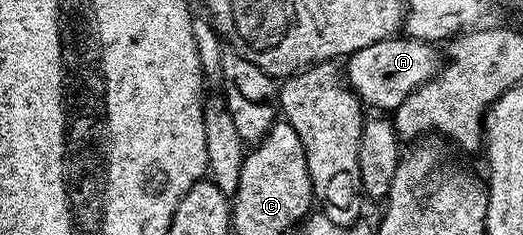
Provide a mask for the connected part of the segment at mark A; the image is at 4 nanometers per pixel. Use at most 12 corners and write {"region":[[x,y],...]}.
{"region":[[393,36],[347,55],[365,107],[395,112],[440,69],[437,47]]}

